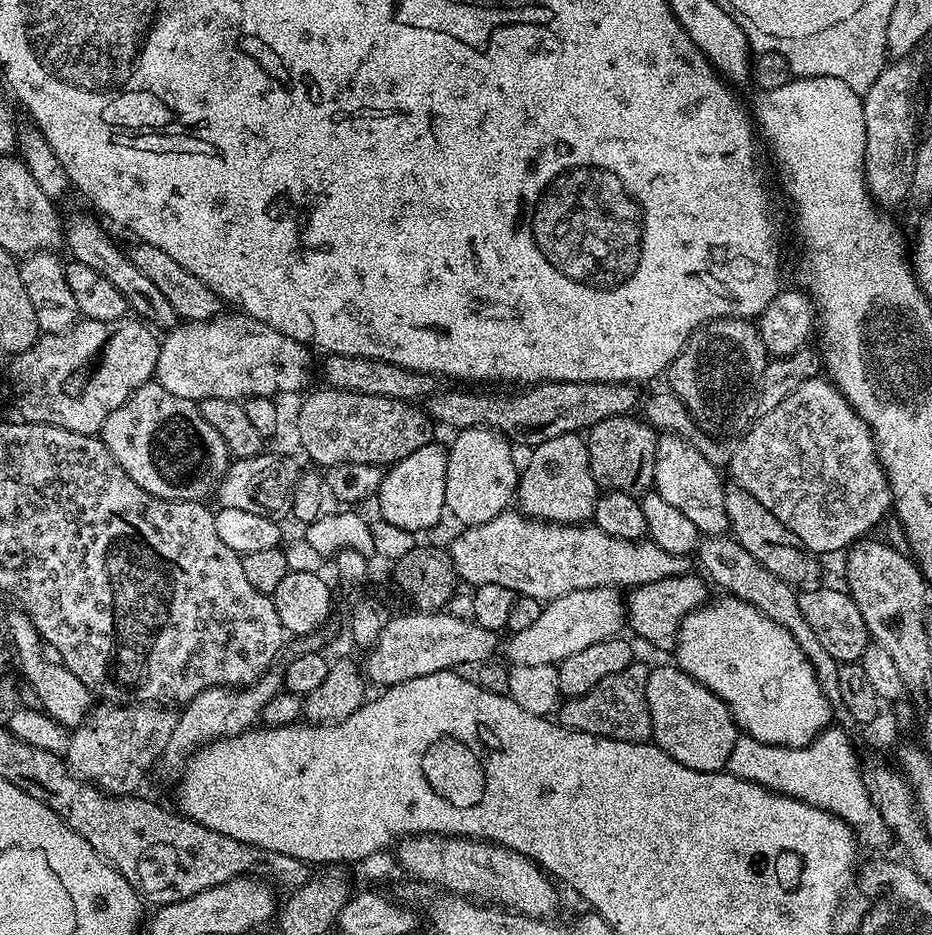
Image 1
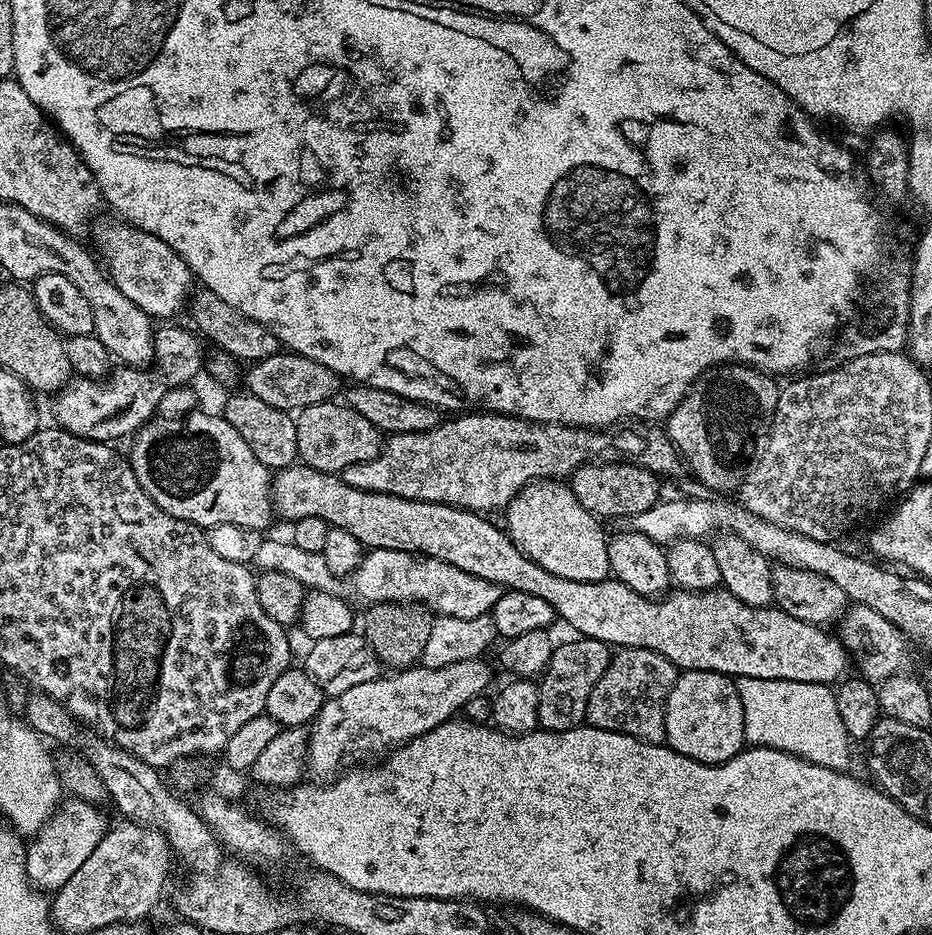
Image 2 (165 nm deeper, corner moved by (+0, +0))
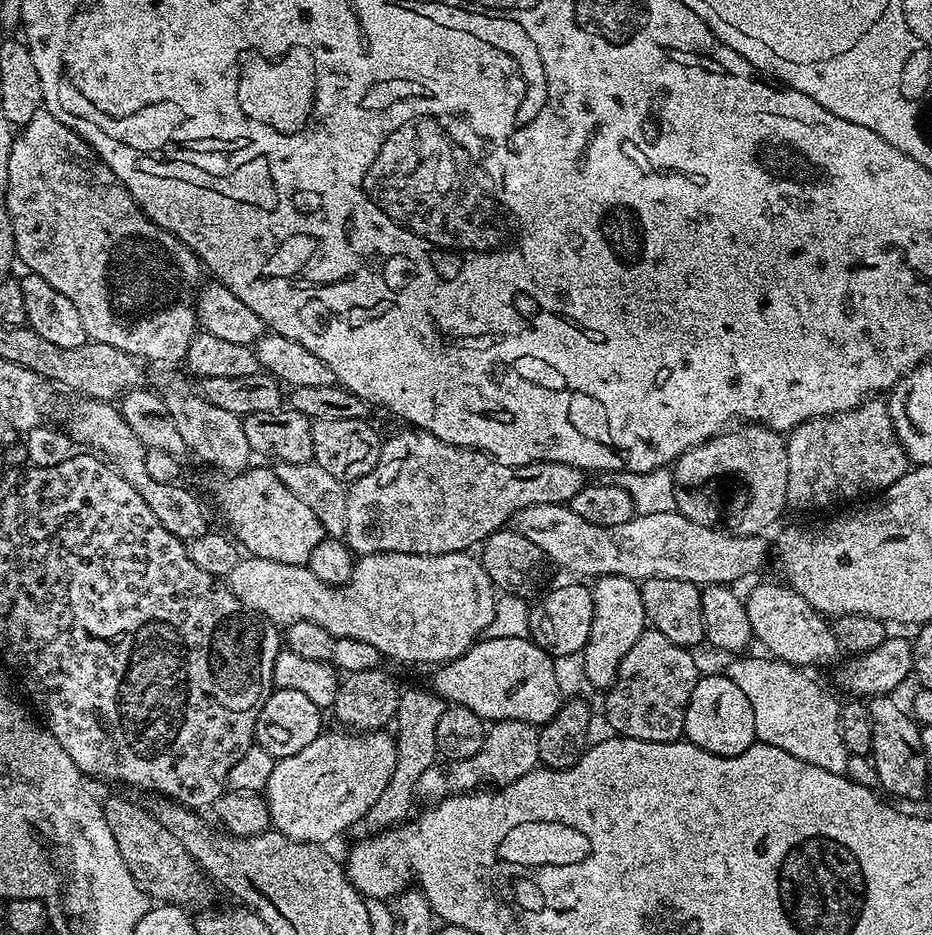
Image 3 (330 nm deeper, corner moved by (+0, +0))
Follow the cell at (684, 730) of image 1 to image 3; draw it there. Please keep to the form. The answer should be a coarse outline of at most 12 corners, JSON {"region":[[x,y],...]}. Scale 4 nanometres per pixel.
{"region":[[701,675],[683,739],[715,756],[757,743],[750,698]]}

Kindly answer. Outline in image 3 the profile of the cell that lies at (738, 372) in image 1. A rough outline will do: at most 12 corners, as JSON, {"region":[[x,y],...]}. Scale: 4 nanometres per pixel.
{"region":[[741,423],[674,461],[676,511],[712,528],[712,476],[778,486],[789,503],[788,445]]}

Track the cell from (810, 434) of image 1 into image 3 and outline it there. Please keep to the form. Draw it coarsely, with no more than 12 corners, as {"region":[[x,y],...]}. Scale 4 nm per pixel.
{"region":[[883,399],[787,433],[788,498],[828,508],[910,467]]}

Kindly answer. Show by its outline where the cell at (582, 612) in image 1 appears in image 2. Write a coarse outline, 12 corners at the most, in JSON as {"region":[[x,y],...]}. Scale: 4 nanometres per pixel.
{"region":[[487,659],[404,668],[329,696],[309,773],[372,762],[453,719]]}

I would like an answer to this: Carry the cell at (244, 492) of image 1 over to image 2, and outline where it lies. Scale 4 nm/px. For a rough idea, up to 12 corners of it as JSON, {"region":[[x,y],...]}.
{"region":[[299,462],[272,511],[546,598],[680,670],[831,685],[835,633],[723,588],[558,578],[501,525]]}

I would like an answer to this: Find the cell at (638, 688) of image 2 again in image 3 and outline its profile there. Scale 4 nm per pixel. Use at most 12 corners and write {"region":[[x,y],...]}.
{"region":[[646,630],[605,695],[615,735],[684,735],[702,675],[689,649]]}

